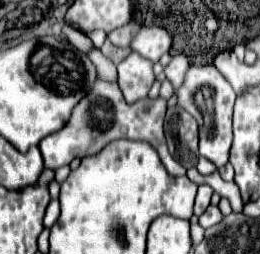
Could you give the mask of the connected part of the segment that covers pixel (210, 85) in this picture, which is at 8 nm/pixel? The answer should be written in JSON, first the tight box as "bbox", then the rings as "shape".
{"bbox":[176,65,236,167],"shape":[[[192,65],[186,73],[184,85],[176,93],[178,105],[184,107],[200,125],[200,155],[212,161],[216,167],[224,167],[228,163],[228,153],[232,145],[232,105],[236,99],[234,89],[214,65]]]}

